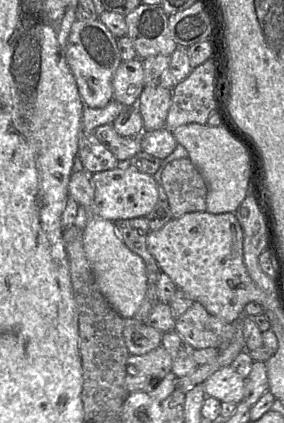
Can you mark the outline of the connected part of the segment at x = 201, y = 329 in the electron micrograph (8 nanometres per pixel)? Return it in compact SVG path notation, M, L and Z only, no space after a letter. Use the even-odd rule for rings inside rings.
M194 302L184 314L176 318L174 331L194 349L219 348L234 333L234 326L230 323L211 315L202 304Z

